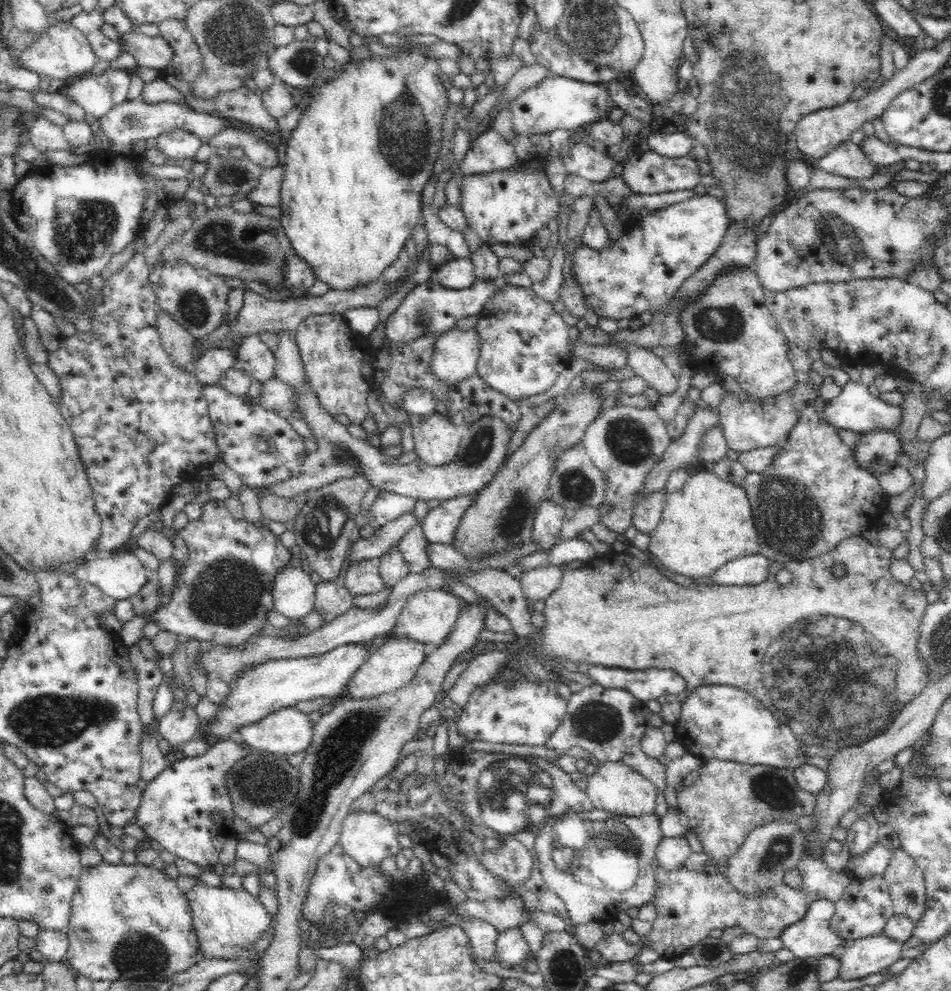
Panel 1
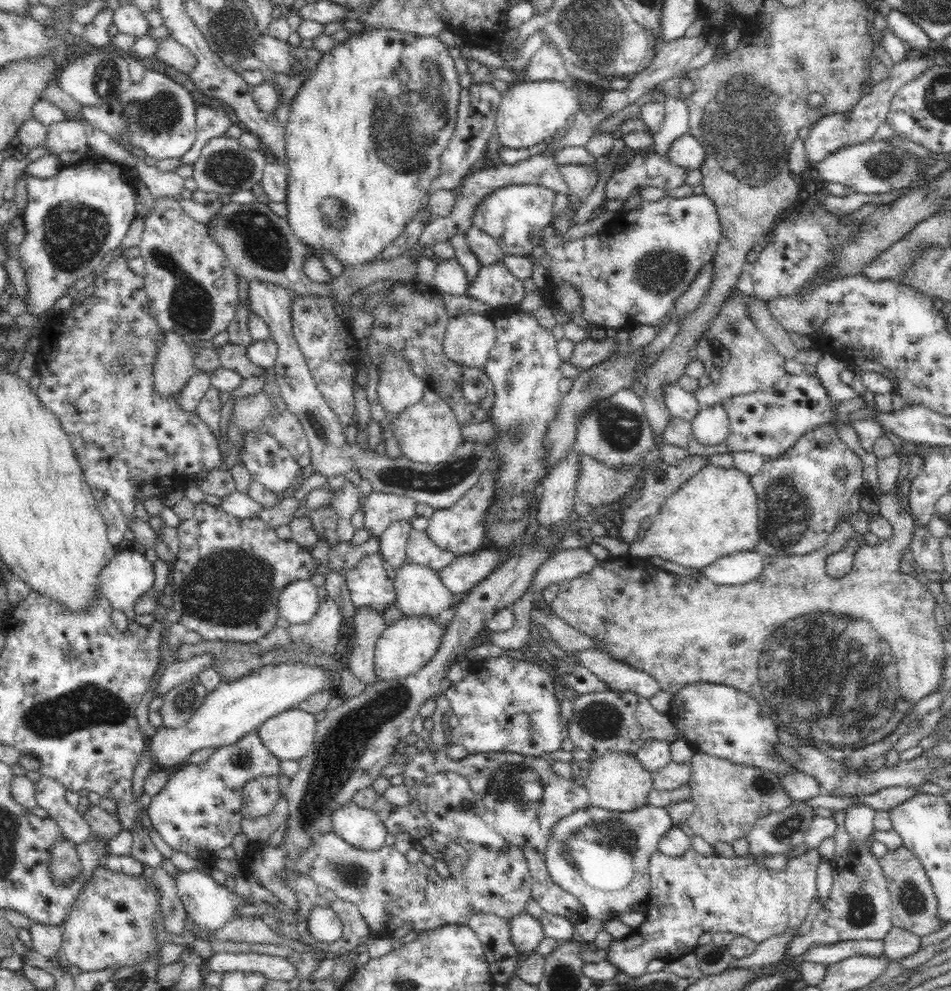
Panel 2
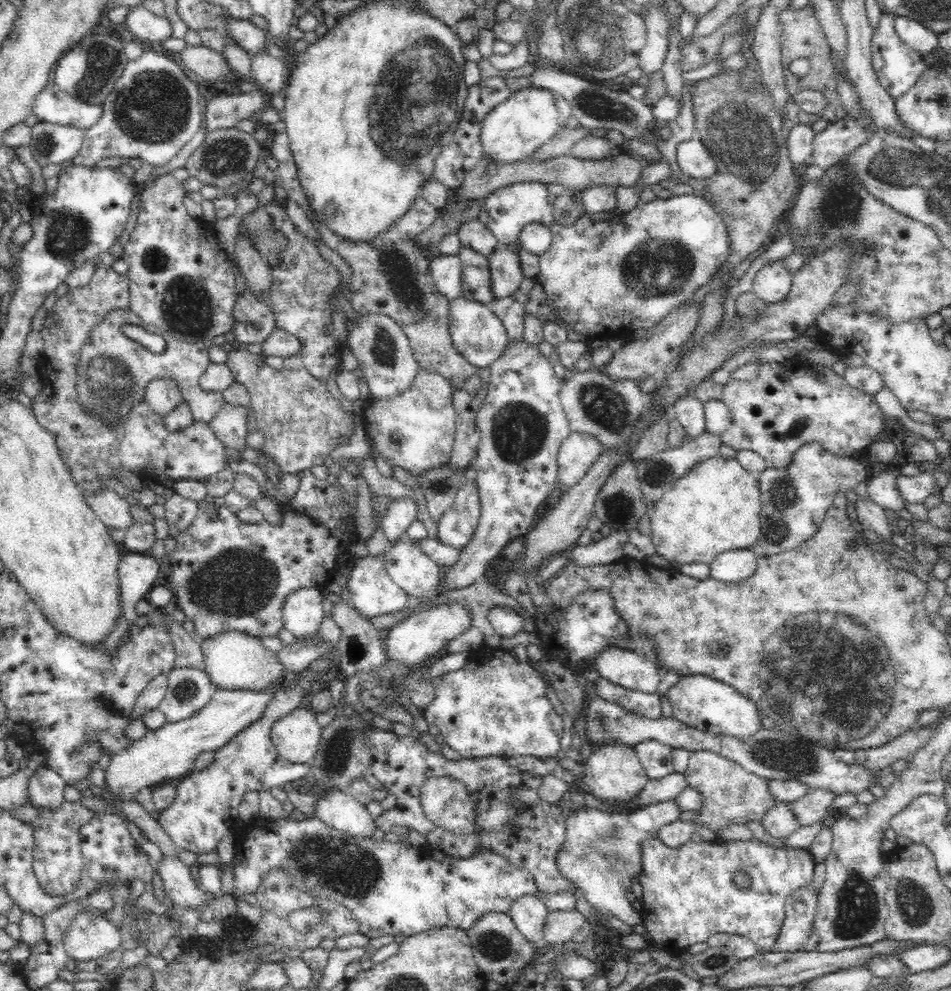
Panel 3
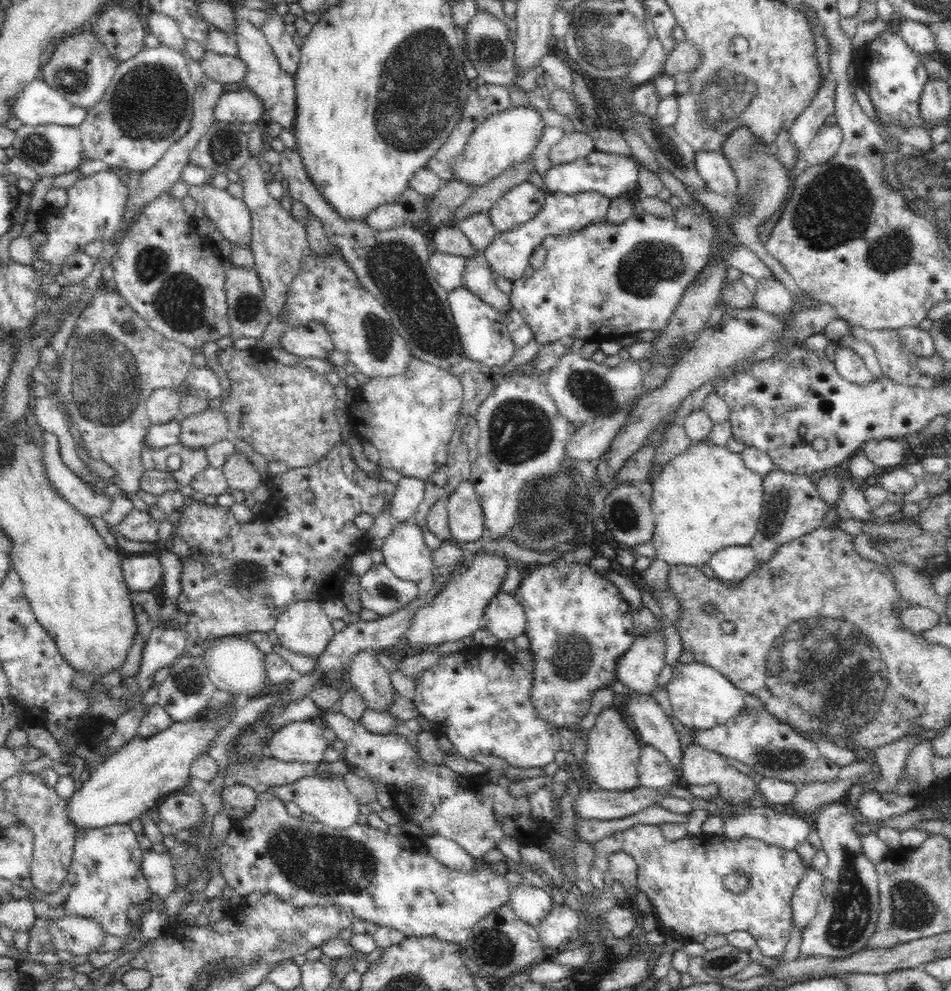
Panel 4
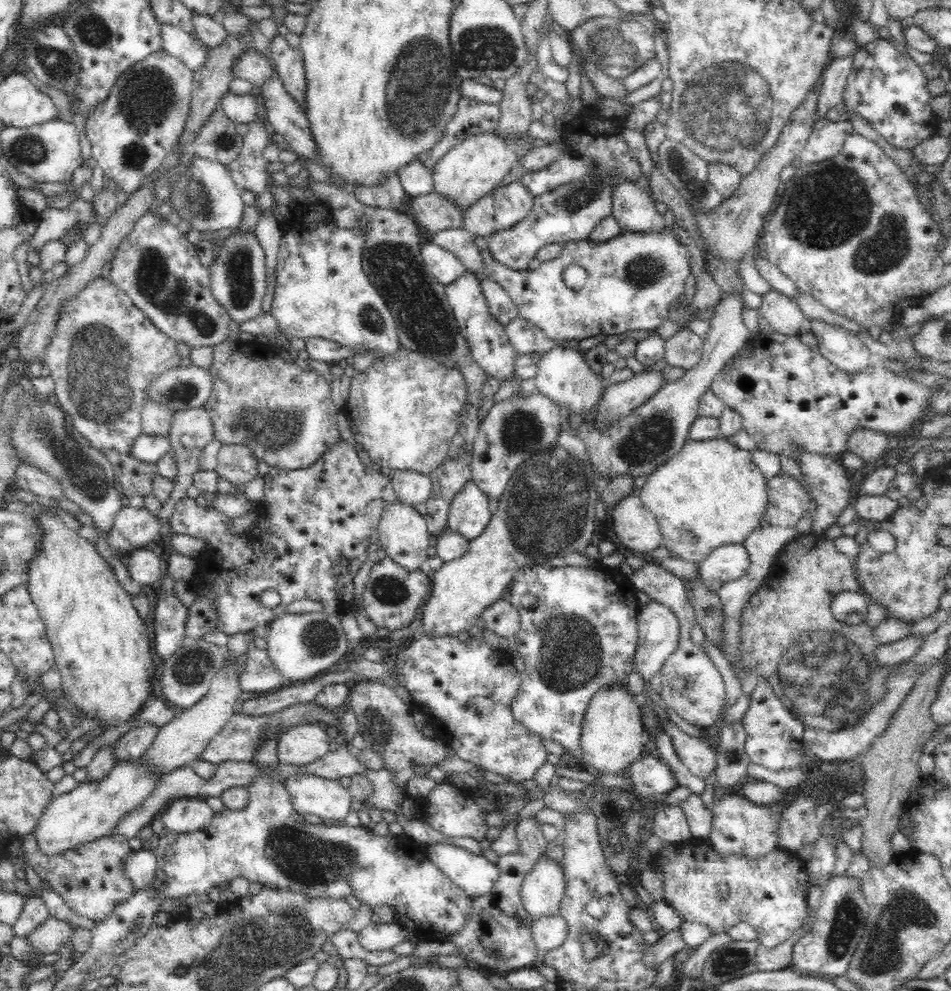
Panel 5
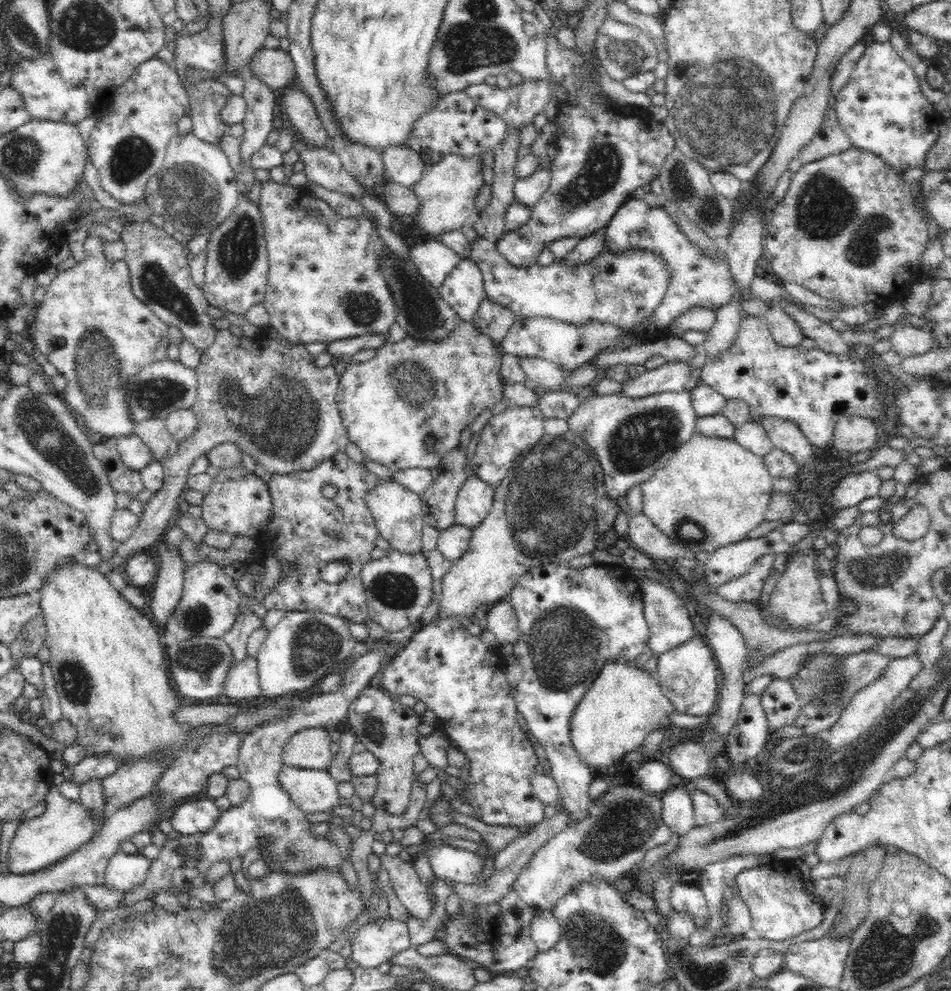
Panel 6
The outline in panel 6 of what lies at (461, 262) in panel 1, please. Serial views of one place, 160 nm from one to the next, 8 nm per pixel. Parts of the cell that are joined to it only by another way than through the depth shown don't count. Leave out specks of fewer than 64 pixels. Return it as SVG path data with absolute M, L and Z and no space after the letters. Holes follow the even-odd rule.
M426 241L409 248L409 256L420 274L434 287L440 288L460 257L442 241Z

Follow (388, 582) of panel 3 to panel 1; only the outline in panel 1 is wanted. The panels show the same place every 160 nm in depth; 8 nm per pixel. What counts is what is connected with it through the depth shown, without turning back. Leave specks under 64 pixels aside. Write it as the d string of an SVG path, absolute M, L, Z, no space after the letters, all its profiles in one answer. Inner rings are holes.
M381 558L367 559L349 566L344 574L345 587L350 594L372 594L384 588L384 581L379 574Z

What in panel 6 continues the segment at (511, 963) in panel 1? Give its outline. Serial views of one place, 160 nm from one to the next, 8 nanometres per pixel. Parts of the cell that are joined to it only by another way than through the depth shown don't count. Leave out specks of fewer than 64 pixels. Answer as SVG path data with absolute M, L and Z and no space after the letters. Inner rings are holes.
M637 784L613 785L593 803L585 819L568 825L535 850L513 882L513 887L527 908L548 912L580 880L596 876L610 882L622 879L630 874L632 866L641 864L647 850L666 844L670 838L672 832L662 821L660 795L648 792Z

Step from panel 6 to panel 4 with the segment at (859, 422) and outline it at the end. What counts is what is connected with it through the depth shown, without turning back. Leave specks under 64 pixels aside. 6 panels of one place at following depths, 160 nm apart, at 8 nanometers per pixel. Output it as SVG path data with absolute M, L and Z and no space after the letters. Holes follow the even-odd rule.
M880 439L862 444L861 452L868 456L877 468L899 467L905 453L902 439Z

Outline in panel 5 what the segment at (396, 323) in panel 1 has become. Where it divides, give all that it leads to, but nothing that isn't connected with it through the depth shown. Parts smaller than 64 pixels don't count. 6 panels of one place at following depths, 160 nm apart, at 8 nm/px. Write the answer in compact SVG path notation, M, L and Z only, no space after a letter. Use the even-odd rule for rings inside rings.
M585 107L563 130L565 143L575 156L589 156L595 164L593 175L581 181L563 184L534 197L533 208L518 225L496 231L488 238L488 251L494 261L512 270L524 270L539 248L548 243L564 243L589 238L590 233L608 214L613 214L612 188L618 178L638 180L638 159L622 137L624 120L613 120Z

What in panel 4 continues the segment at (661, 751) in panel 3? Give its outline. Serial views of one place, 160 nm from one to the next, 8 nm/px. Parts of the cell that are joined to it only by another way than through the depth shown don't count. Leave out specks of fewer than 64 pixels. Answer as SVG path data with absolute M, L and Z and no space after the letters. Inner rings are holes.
M642 743L637 766L640 785L648 788L662 788L675 782L682 772L656 747Z

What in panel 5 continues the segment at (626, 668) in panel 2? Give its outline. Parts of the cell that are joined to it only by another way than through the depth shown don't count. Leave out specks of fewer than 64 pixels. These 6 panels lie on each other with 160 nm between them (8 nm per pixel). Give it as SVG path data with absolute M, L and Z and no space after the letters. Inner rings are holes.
M652 599L648 605L639 609L637 618L638 644L634 650L634 672L638 672L647 685L658 682L659 670L664 661L676 650L679 640L679 626L676 615L664 604Z

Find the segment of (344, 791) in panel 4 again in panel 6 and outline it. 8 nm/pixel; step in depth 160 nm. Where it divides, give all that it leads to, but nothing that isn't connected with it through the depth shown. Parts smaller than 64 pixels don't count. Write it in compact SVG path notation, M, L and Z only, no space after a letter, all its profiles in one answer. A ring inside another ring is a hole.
M284 765L279 783L306 816L316 812L333 812L334 808L342 806L338 782L327 769L299 769Z

